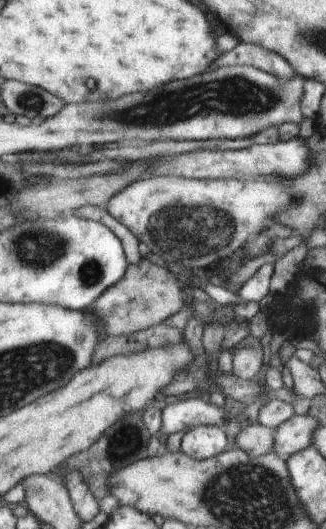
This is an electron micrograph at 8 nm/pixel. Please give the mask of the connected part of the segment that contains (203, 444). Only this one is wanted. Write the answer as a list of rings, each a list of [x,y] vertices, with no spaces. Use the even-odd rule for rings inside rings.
[[[196,426],[187,429],[180,439],[179,451],[196,460],[220,455],[226,448],[224,431],[217,426]]]

